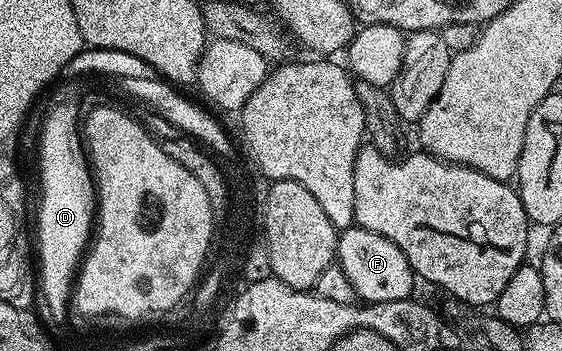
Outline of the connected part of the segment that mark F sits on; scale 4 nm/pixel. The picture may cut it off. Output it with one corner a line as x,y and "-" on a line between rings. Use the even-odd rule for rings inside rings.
356,224
340,231
335,262
343,268
343,272
347,272
347,280
351,280
362,303
403,300
414,293
415,275
407,256
403,256
403,248
387,240
387,236
379,236
378,232

